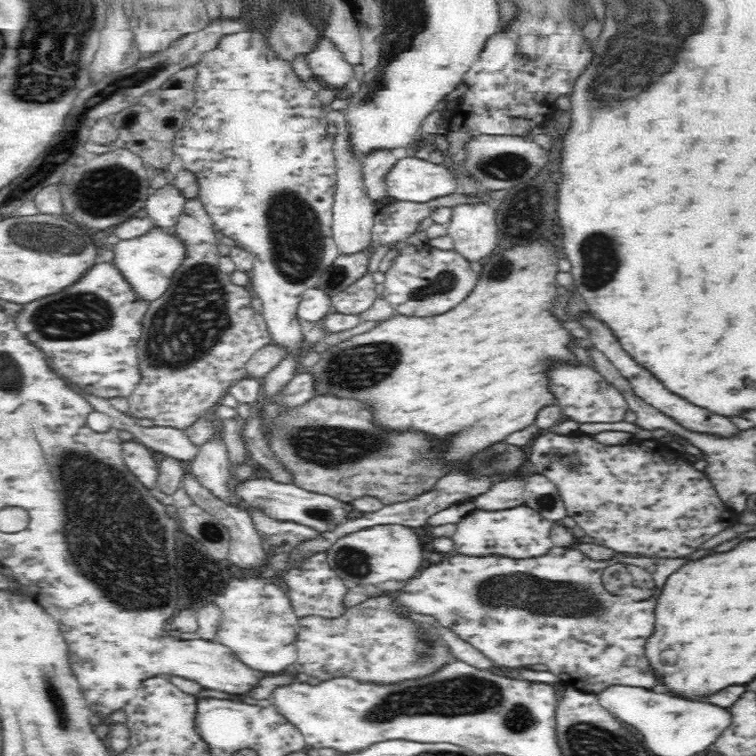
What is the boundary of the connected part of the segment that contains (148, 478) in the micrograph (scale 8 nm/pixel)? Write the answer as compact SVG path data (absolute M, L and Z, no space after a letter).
M134 440L121 441L120 445L130 473L134 473L144 486L152 488L157 482L157 463L152 450Z

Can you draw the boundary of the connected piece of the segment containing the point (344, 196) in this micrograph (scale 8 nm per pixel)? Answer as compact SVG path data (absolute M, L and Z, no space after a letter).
M341 132L333 139L335 143L336 178L334 185L332 211L332 241L336 245L338 255L371 255L374 247L370 243L370 229L377 205L367 200L366 193L361 179L361 163L353 160L347 154L347 145L344 142L344 135Z

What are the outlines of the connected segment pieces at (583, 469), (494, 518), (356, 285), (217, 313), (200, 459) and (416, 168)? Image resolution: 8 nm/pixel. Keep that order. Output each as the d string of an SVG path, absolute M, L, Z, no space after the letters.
M540 431L530 440L528 460L532 462L536 474L548 477L556 485L564 501L567 516L576 521L584 530L585 536L594 538L596 544L616 552L642 556L662 554L662 558L680 558L686 552L694 552L702 542L716 536L720 530L736 524L734 516L724 516L728 514L728 510L718 498L717 490L710 484L710 480L702 472L694 470L690 464L684 464L684 461L691 463L685 449L675 450L668 443L660 443L659 440L651 440L651 444L644 440L644 450L642 444L604 446L588 436Z
M525 503L506 508L506 510L484 510L474 508L464 514L456 524L456 532L452 534L454 552L468 557L499 556L500 558L534 558L542 556L552 548L548 538L548 528L552 521L542 518L542 515Z
M366 270L360 278L350 284L343 293L332 296L329 303L342 314L359 315L368 310L380 296L378 285L373 283L370 272Z
M196 199L186 201L182 214L178 218L178 223L174 226L174 230L172 230L172 237L176 239L178 245L181 245L181 249L184 250L184 256L182 256L180 263L178 263L178 266L173 270L169 286L164 290L164 294L156 298L154 302L148 302L148 306L146 306L142 315L142 330L140 330L140 338L138 338L138 342L135 344L136 359L138 362L135 369L139 374L139 381L130 391L130 394L125 396L129 404L126 413L137 419L146 418L146 420L152 420L152 424L158 427L171 426L185 431L196 422L199 422L200 418L206 416L209 411L220 404L221 398L226 394L227 388L233 382L248 376L247 363L250 362L252 356L256 354L258 349L271 341L270 333L267 331L261 314L257 313L252 307L253 295L249 288L234 284L228 273L217 268L221 256L217 249L219 241L213 233L213 230L215 230L215 226L212 225L212 221L210 221L210 217L205 213L202 205Z
M213 417L213 431L196 445L196 454L188 460L188 466L191 474L202 486L225 500L225 503L229 503L234 502L234 499L225 492L225 482L230 469L227 446L223 439L225 420L224 417Z
M416 157L398 159L387 174L391 198L410 202L430 202L458 193L456 175L443 164Z

